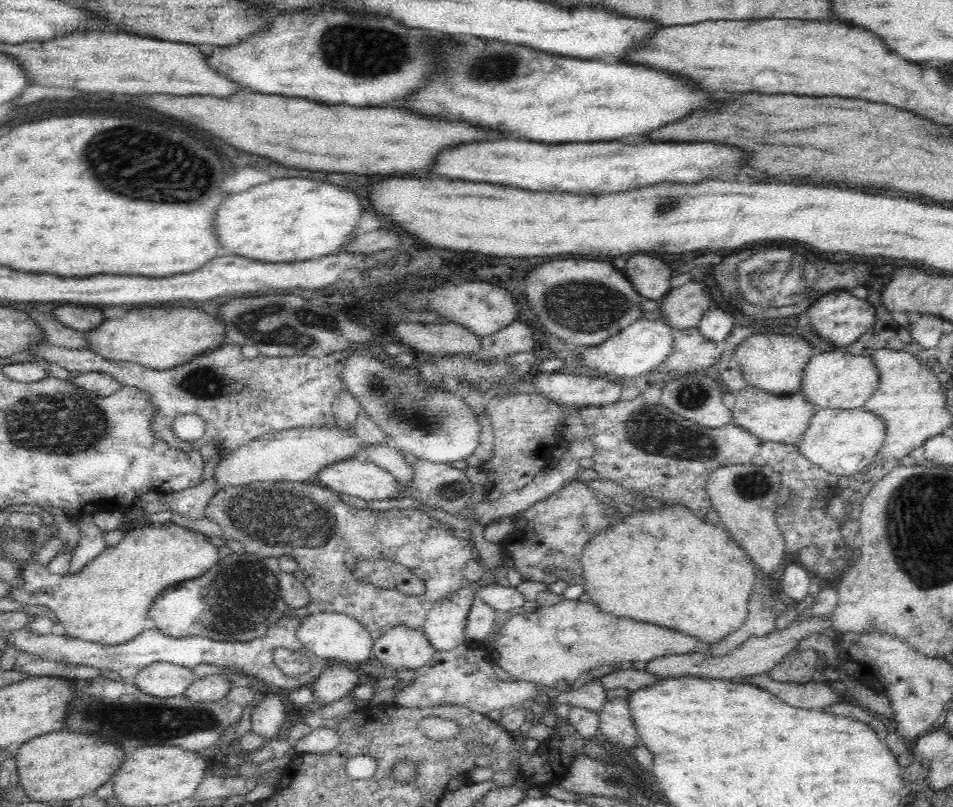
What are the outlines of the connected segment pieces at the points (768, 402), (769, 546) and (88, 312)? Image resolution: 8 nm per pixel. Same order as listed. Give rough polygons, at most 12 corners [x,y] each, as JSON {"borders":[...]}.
{"borders":[[[752,385],[735,394],[735,425],[795,444],[816,405],[804,393]],[[727,464],[707,478],[721,524],[759,577],[780,571],[782,477]],[[91,305],[60,306],[52,316],[73,330],[92,331],[104,314]]]}

